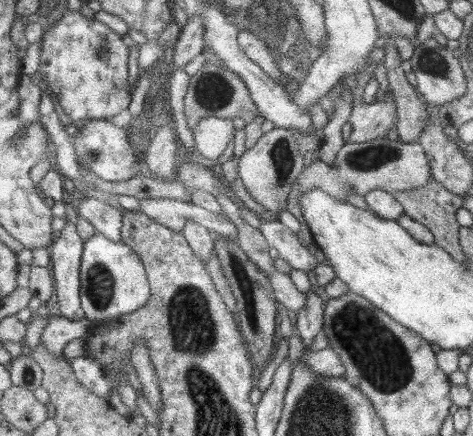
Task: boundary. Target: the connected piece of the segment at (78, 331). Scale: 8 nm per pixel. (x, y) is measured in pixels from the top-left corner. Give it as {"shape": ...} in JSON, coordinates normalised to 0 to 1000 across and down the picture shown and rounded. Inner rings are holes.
{"shape":[[[104,725],[101,741],[95,745],[85,771],[85,787],[97,794],[97,800],[121,826],[137,826],[133,798],[156,775],[184,778],[184,764],[190,752],[203,748],[175,729],[171,734],[150,734],[137,727]]]}

